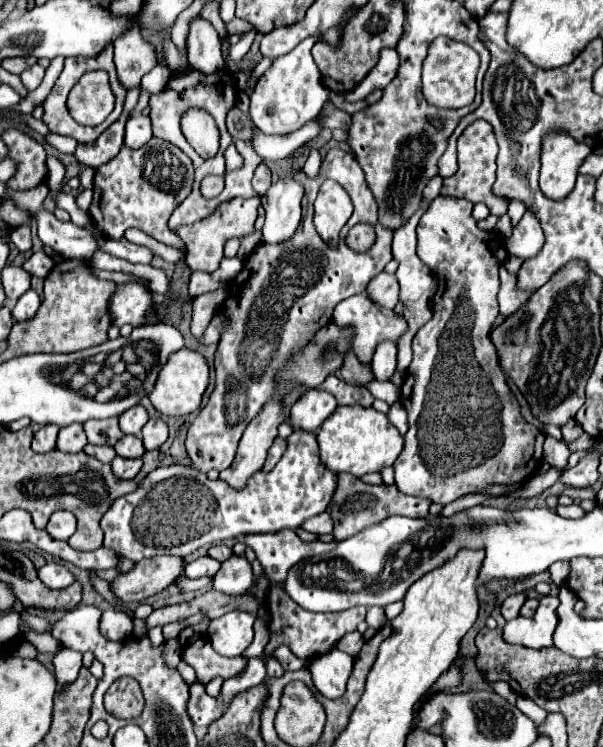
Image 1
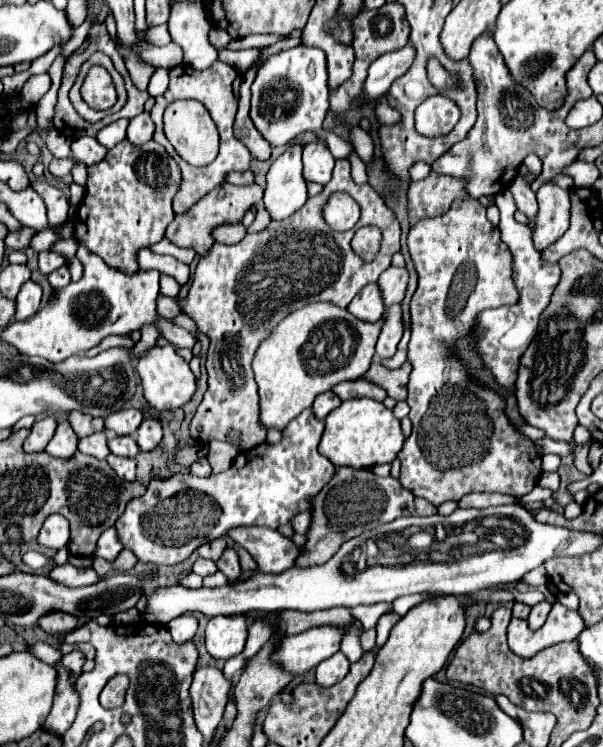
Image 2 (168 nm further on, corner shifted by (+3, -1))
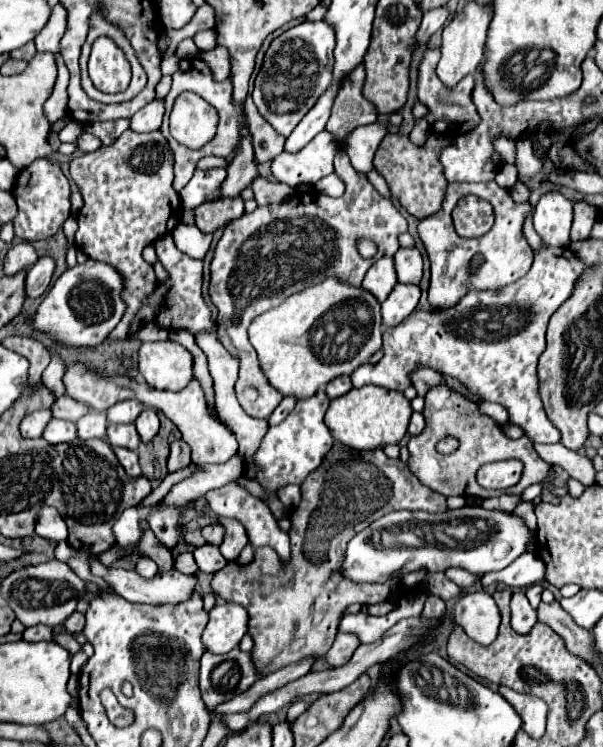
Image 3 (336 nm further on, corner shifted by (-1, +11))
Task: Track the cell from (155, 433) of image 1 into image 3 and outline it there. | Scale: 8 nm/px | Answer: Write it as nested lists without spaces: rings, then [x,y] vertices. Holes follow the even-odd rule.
[[[143,408],[143,412],[135,420],[135,426],[137,426],[137,432],[139,432],[141,440],[151,442],[159,432],[159,416],[157,416],[157,412],[153,408]]]

